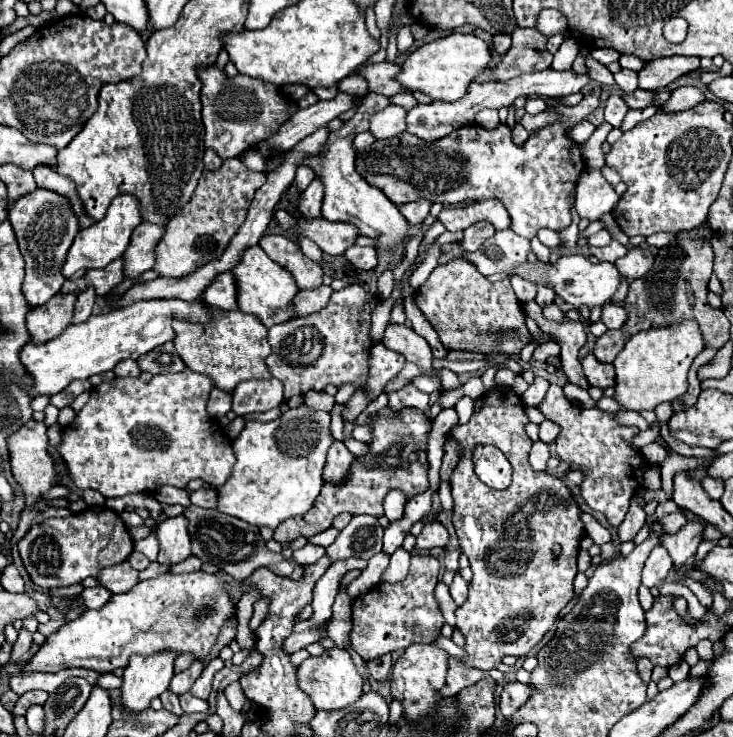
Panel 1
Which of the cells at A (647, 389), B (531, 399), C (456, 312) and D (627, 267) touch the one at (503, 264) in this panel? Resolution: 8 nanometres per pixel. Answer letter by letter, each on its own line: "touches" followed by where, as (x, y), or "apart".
A: apart
B: apart
C: touches (476, 267)
D: apart

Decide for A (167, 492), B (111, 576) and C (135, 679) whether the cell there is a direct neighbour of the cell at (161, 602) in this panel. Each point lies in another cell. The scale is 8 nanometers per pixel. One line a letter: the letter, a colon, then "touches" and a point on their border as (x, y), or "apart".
A: apart
B: touches (126, 591)
C: touches (150, 655)

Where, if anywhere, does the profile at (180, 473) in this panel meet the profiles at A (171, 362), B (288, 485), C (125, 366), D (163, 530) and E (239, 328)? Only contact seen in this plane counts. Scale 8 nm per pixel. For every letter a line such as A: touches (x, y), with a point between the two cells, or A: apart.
A: touches (170, 372)
B: touches (231, 468)
C: touches (127, 376)
D: apart
E: touches (201, 373)

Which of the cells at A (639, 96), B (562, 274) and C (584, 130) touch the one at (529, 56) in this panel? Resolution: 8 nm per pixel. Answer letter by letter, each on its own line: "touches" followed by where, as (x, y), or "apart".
A: apart
B: apart
C: apart

